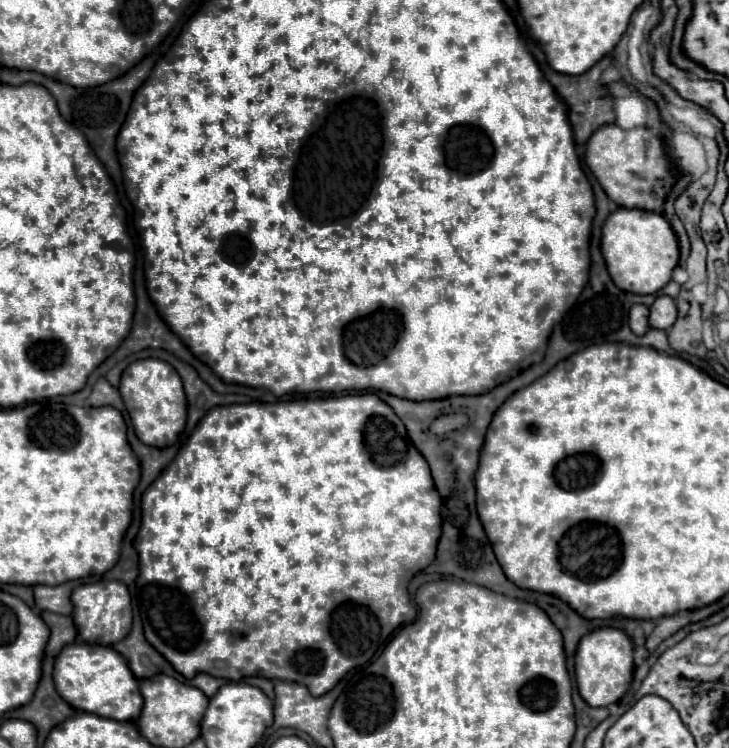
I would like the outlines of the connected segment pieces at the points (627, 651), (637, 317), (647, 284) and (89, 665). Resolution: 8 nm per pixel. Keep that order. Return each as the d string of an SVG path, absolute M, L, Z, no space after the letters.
M598 628L586 634L576 650L574 668L576 668L576 684L580 696L590 706L610 706L618 702L632 682L634 662L632 662L634 646L630 638L618 628Z
M634 304L630 308L630 330L636 334L636 336L642 336L646 330L648 330L648 308L642 306L642 304Z
M618 208L612 212L602 226L602 256L608 266L608 274L624 292L632 294L654 294L662 290L678 264L678 240L668 220L658 212Z
M86 642L64 646L54 662L52 678L58 694L76 710L94 712L96 716L122 722L134 722L140 716L142 696L138 690L138 680L130 672L126 658L108 646Z

